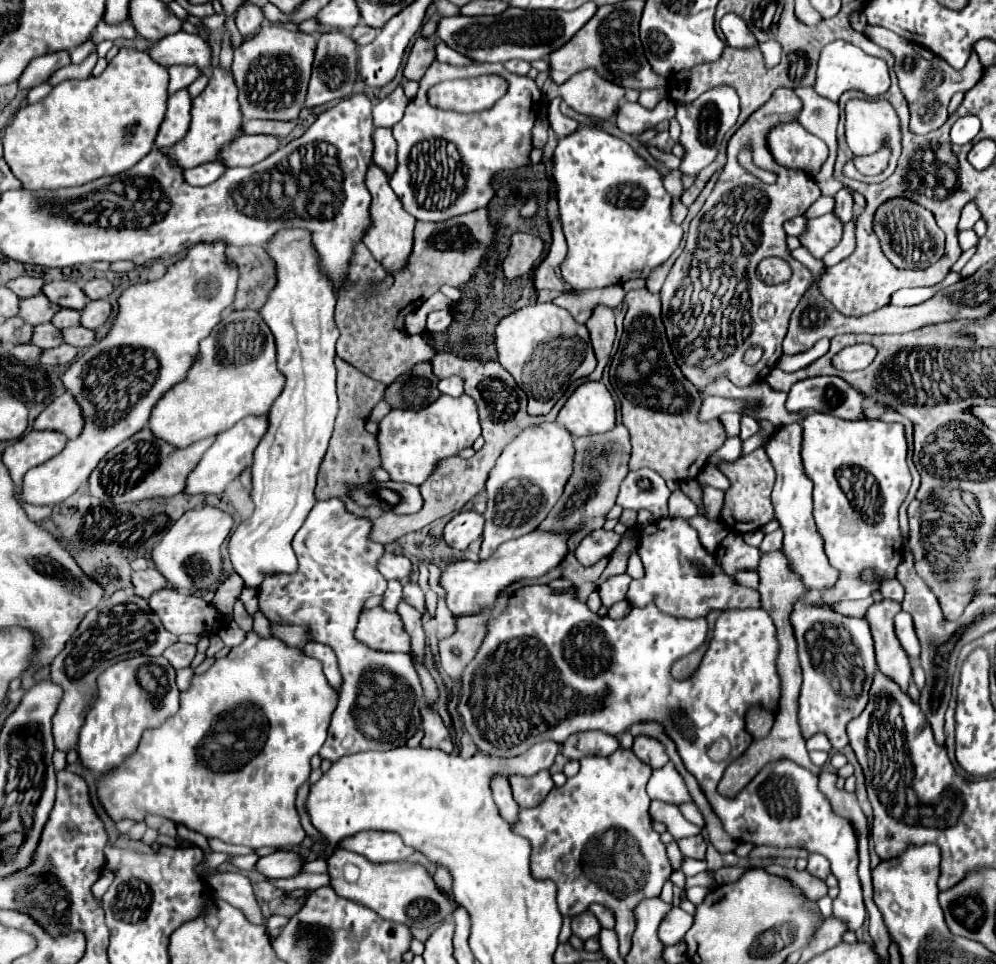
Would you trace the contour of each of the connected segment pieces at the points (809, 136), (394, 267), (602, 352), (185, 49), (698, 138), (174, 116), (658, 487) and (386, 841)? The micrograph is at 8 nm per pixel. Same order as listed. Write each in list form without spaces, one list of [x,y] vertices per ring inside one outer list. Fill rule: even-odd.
[[[797,121],[771,127],[767,133],[767,147],[779,165],[805,171],[811,177],[819,173],[829,155],[827,145],[813,133],[805,131]]]
[[[375,163],[369,165],[369,171],[365,175],[365,185],[371,193],[371,227],[369,231],[365,231],[363,235],[363,243],[367,245],[367,249],[371,251],[371,255],[387,269],[387,271],[399,271],[409,255],[411,255],[411,247],[413,247],[413,225],[415,225],[415,219],[413,215],[409,215],[401,201],[397,199],[397,195],[393,193],[393,189],[389,187],[389,177],[387,173],[377,167]]]
[[[595,307],[593,315],[585,321],[585,327],[589,329],[591,343],[593,343],[597,361],[599,361],[599,365],[593,371],[591,379],[601,379],[601,373],[603,373],[605,365],[609,363],[613,341],[615,341],[615,317],[613,317],[613,309],[611,307]]]
[[[177,31],[173,35],[167,35],[165,39],[159,39],[157,43],[151,43],[149,57],[165,67],[197,65],[203,71],[209,71],[211,67],[209,45],[199,35],[185,31]]]
[[[715,87],[715,89],[705,91],[703,95],[699,95],[689,105],[677,105],[677,121],[681,125],[679,143],[685,149],[685,155],[679,165],[679,171],[683,175],[697,177],[699,171],[715,159],[715,155],[721,147],[723,135],[735,125],[737,115],[739,115],[739,99],[737,99],[737,93],[733,91],[733,87]]]
[[[181,89],[169,97],[165,121],[159,127],[155,147],[171,147],[187,133],[191,123],[191,95],[187,89]]]
[[[637,469],[627,473],[627,477],[621,483],[617,505],[623,509],[647,509],[653,513],[655,519],[667,517],[667,501],[669,501],[669,487],[665,485],[665,479],[653,471],[653,469]]]
[[[361,831],[357,835],[341,839],[337,847],[359,853],[371,863],[405,861],[411,853],[415,853],[401,841],[397,833],[385,833],[385,831]]]

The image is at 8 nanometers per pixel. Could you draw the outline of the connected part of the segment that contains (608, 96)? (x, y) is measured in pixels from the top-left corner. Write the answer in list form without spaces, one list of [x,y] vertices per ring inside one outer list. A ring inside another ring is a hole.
[[[591,69],[575,73],[563,85],[557,85],[548,78],[543,85],[543,95],[547,100],[560,97],[577,113],[597,119],[611,119],[625,97],[625,89],[601,79]]]

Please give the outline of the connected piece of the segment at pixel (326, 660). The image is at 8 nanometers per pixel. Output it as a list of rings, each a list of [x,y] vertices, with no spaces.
[[[307,643],[303,647],[303,651],[305,651],[305,655],[321,661],[327,681],[333,685],[333,689],[339,691],[341,689],[341,673],[337,671],[337,657],[335,657],[333,649],[327,645],[321,645],[321,643]]]

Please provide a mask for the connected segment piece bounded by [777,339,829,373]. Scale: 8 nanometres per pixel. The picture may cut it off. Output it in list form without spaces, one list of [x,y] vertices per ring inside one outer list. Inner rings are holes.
[[[821,339],[815,343],[813,349],[805,351],[805,353],[797,353],[797,355],[783,355],[777,362],[777,367],[781,370],[791,373],[799,369],[811,365],[813,361],[817,361],[823,353],[829,351],[829,339]]]

